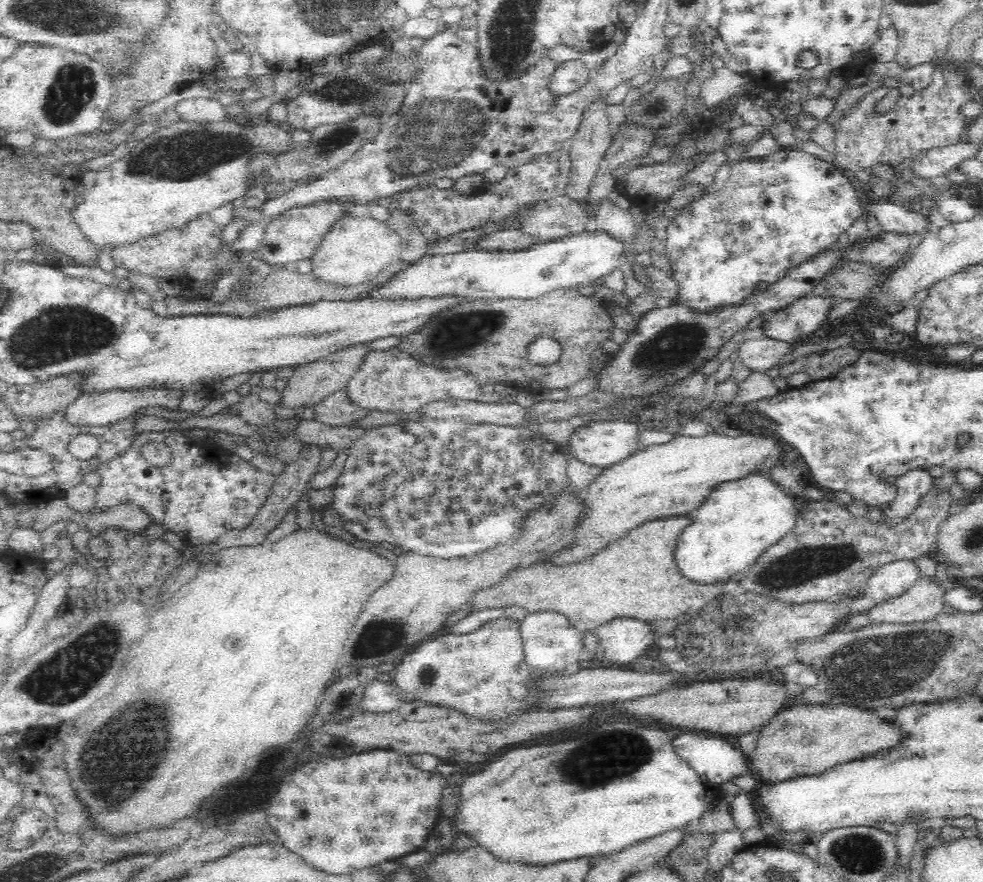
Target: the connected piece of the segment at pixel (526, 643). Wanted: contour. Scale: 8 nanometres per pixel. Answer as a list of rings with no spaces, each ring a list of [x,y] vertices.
[[[552,611],[528,613],[522,621],[521,637],[526,663],[530,665],[532,673],[540,670],[560,672],[567,668],[577,668],[580,652],[584,648],[582,634],[568,622],[568,618],[564,614]]]

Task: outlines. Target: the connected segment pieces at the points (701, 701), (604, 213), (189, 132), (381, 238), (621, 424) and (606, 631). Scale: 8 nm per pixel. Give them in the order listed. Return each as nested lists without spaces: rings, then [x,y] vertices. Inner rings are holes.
[[[726,680],[718,683],[696,683],[688,688],[679,688],[674,692],[663,692],[648,698],[639,698],[624,704],[626,711],[636,716],[696,728],[698,731],[716,733],[720,736],[734,738],[751,731],[759,731],[762,724],[767,724],[771,716],[782,706],[784,688],[782,685],[762,680]]]
[[[608,197],[600,199],[598,208],[594,210],[596,228],[605,230],[610,236],[616,236],[618,240],[630,242],[636,232],[635,220],[626,209],[612,204]]]
[[[226,117],[222,121],[180,120],[171,126],[160,126],[142,138],[120,160],[98,172],[95,184],[81,197],[73,217],[87,240],[100,248],[106,244],[116,246],[151,238],[166,230],[188,225],[198,215],[222,208],[258,185],[264,185],[264,192],[269,199],[282,196],[287,182],[269,177],[267,173],[257,175],[254,173],[253,160],[262,156],[280,159],[298,149],[292,144],[290,132],[282,131],[274,124],[241,124]]]
[[[344,212],[328,228],[328,232],[322,237],[320,245],[311,257],[312,274],[324,283],[336,283],[339,286],[359,284],[382,272],[392,261],[400,259],[400,254],[400,235],[386,222],[373,217],[361,219]]]
[[[636,418],[595,422],[588,426],[583,426],[569,439],[567,445],[571,447],[570,456],[573,455],[578,460],[590,464],[590,466],[599,466],[605,469],[639,451],[641,429],[639,420]]]
[[[614,618],[594,630],[606,658],[612,662],[630,662],[645,655],[657,636],[651,622],[632,618]]]

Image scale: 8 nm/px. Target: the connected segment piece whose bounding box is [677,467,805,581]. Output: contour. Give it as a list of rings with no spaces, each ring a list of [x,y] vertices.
[[[762,467],[738,480],[717,484],[704,504],[693,513],[695,516],[693,523],[689,524],[680,535],[677,563],[680,564],[681,571],[692,580],[698,581],[712,581],[733,576],[742,568],[745,569],[749,564],[754,563],[767,548],[776,544],[787,532],[791,532],[791,528],[797,523],[800,506],[804,502],[803,499],[788,496],[770,476],[764,476]]]

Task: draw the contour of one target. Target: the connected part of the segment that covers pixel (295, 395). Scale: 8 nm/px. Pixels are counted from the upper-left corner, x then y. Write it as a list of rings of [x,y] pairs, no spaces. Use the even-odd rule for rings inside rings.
[[[366,343],[356,344],[338,352],[330,353],[328,356],[314,361],[296,366],[292,376],[288,378],[287,385],[283,390],[281,405],[283,407],[295,408],[310,407],[313,408],[318,402],[327,398],[332,392],[340,390],[347,386],[347,382],[354,376],[354,373],[362,366],[366,355],[372,351]]]

